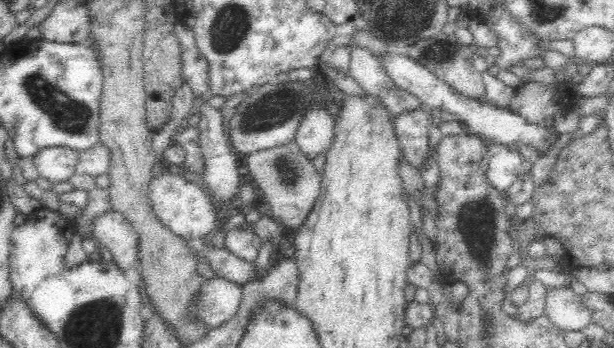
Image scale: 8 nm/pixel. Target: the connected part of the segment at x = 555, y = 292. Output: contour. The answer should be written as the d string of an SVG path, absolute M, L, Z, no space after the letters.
M549 287L545 314L562 330L583 330L592 322L590 309L584 305L582 296L572 288Z

